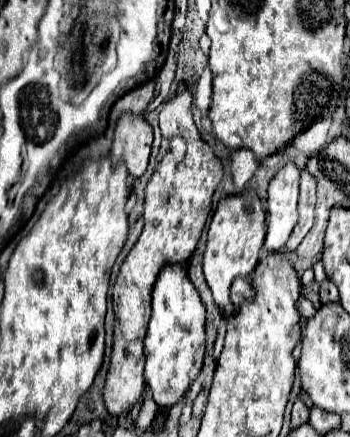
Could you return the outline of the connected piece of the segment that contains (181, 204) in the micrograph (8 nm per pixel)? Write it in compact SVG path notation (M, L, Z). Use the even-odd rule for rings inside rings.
M180 85L178 95L172 97L160 111L162 147L160 163L146 185L144 203L144 229L136 245L128 253L120 267L112 289L112 305L116 313L114 345L110 369L104 385L104 403L110 415L128 411L144 391L144 353L142 343L148 329L152 287L162 267L168 263L184 265L192 257L192 251L202 235L208 213L212 209L212 195L222 179L222 163L214 157L212 149L200 139L200 133L192 119L192 91Z

